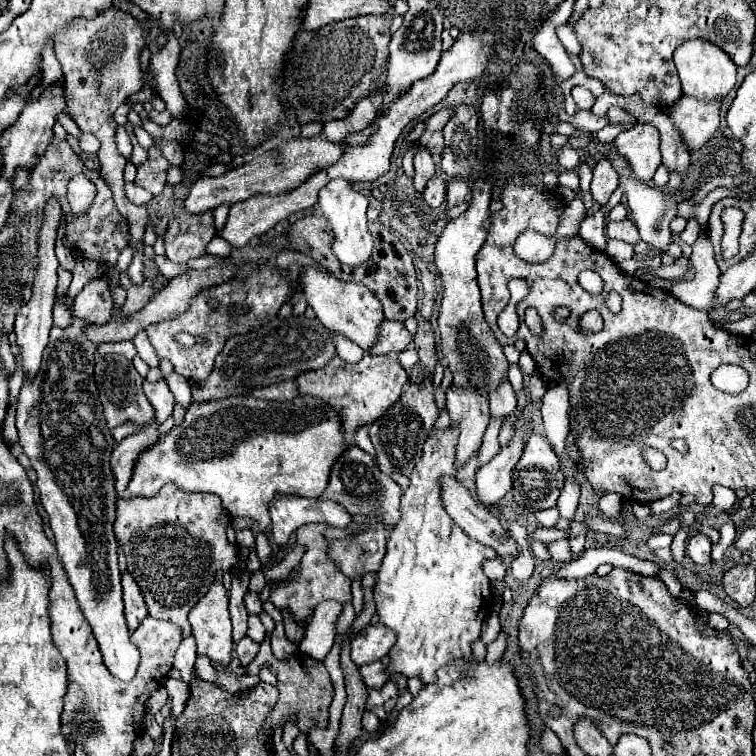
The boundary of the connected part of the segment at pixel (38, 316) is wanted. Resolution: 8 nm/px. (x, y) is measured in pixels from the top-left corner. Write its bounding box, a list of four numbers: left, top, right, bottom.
[14,200,62,376]

